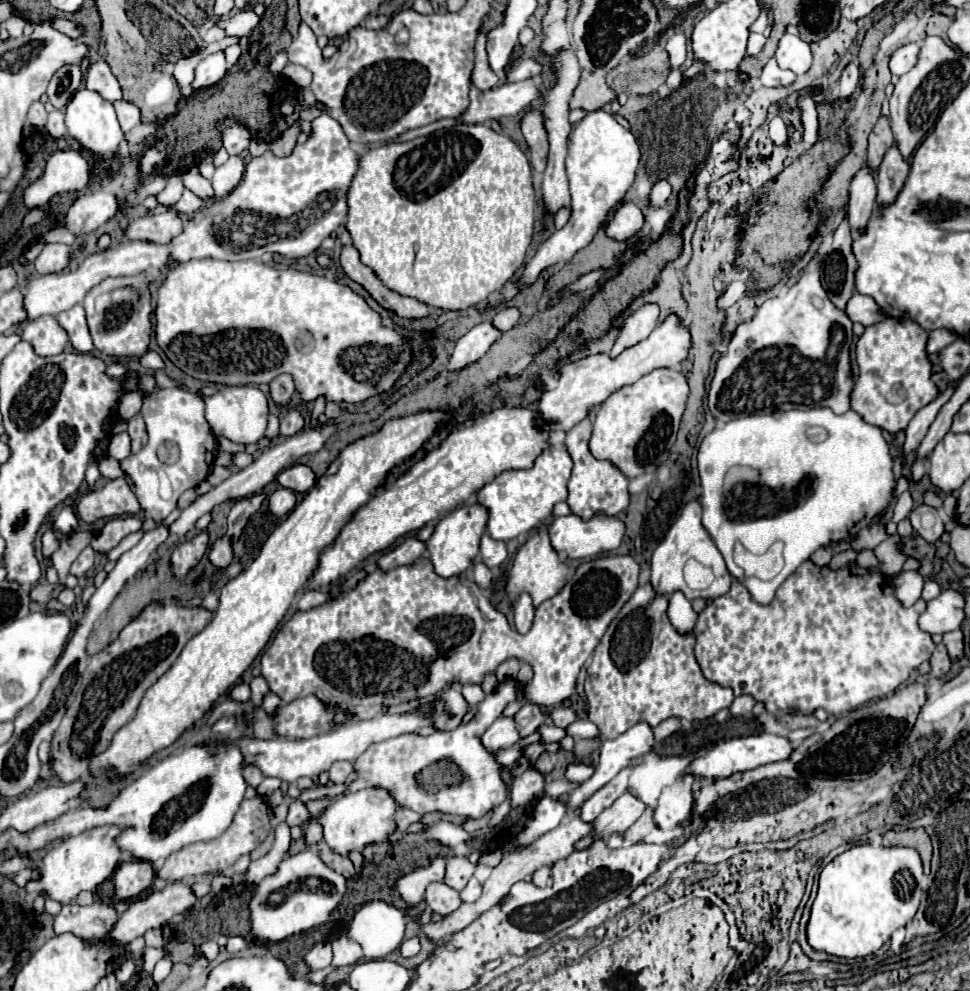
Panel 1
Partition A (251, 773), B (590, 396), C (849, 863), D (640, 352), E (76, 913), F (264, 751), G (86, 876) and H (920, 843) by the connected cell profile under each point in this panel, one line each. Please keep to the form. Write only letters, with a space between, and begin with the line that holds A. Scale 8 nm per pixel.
A
B D
C
E
F
G
H

